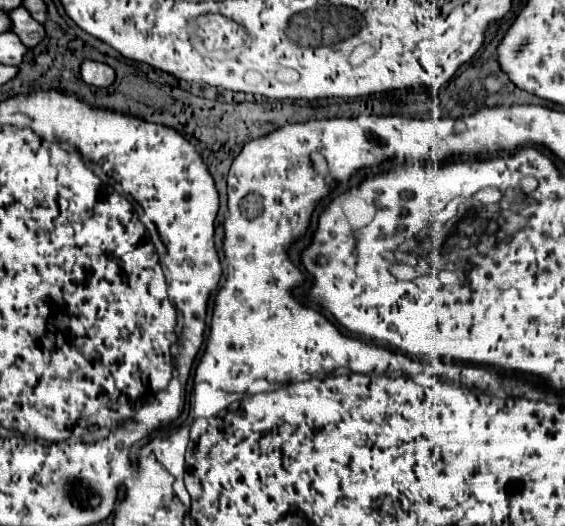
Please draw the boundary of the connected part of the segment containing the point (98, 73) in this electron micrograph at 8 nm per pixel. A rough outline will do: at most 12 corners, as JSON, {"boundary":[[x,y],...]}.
{"boundary":[[85,60],[79,74],[85,84],[111,86],[113,68]]}

